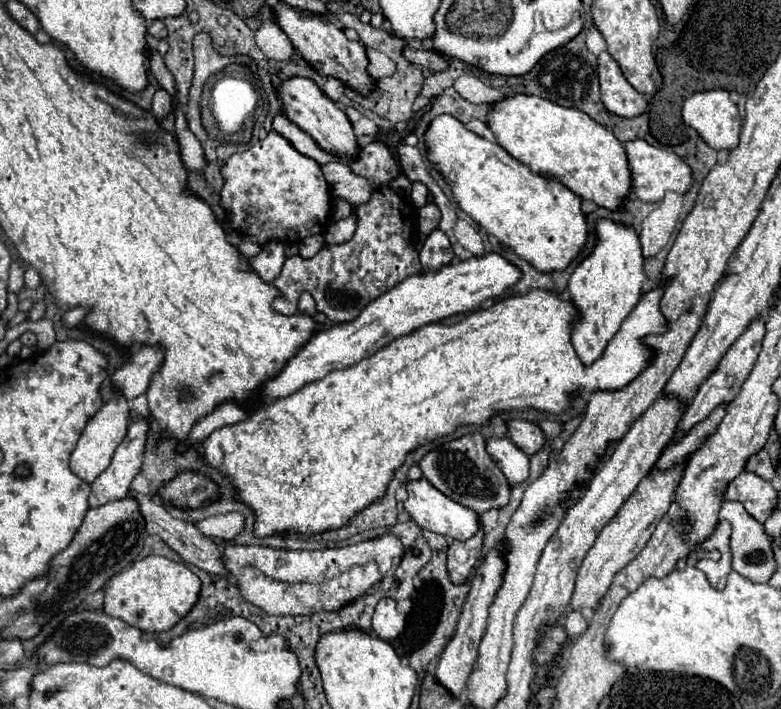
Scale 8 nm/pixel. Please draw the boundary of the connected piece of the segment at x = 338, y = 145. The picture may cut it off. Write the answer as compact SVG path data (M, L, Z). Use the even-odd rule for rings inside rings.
M290 77L286 81L280 81L278 89L278 99L282 103L284 115L296 123L302 131L306 131L324 151L334 153L338 157L344 157L346 161L352 161L358 153L358 143L356 143L356 135L352 131L352 125L348 121L348 117L344 115L344 111L340 107L334 105L332 99L328 99L322 89L306 77Z

